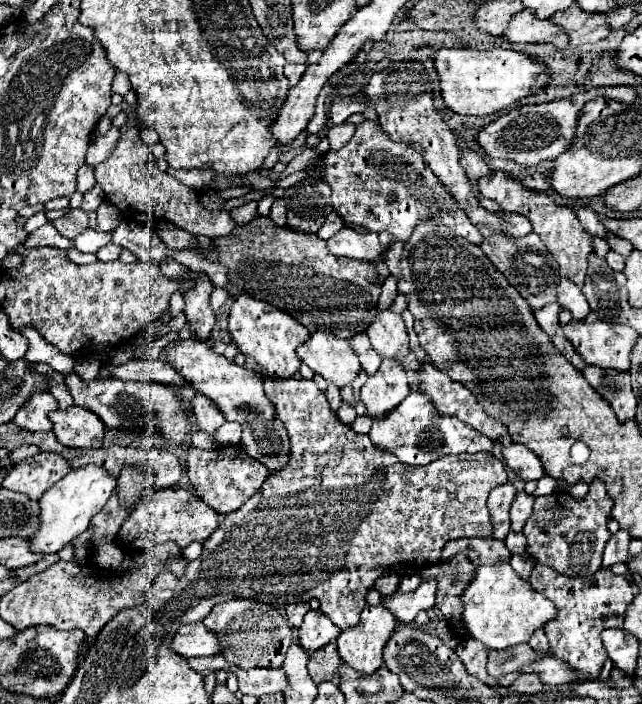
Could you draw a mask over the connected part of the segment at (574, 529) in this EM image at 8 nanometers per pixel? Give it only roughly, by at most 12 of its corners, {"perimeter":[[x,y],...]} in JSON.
{"perimeter":[[602,481],[584,501],[538,497],[526,551],[554,571],[600,569],[612,501]]}

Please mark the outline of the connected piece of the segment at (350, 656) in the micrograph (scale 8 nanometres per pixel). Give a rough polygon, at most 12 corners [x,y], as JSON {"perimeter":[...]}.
{"perimeter":[[366,607],[356,627],[340,633],[342,661],[364,675],[384,665],[382,649],[396,619]]}

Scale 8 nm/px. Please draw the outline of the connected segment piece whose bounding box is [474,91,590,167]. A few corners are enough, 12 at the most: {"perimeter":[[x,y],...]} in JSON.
{"perimeter":[[572,99],[512,109],[474,139],[522,167],[558,157],[574,141]]}

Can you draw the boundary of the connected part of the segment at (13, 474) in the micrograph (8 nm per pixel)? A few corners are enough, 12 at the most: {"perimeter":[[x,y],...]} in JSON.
{"perimeter":[[56,453],[18,463],[2,487],[38,501],[70,473]]}

